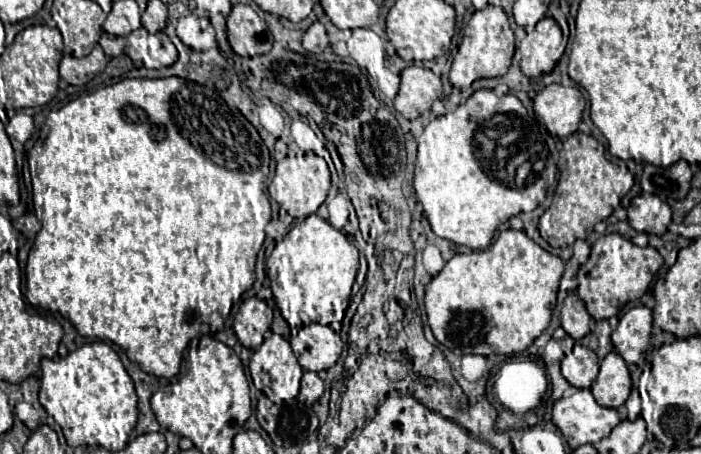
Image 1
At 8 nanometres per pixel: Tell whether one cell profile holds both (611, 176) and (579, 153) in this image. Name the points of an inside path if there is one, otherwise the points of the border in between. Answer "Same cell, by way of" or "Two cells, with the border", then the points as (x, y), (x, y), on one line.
Same cell, by way of (607, 168)

